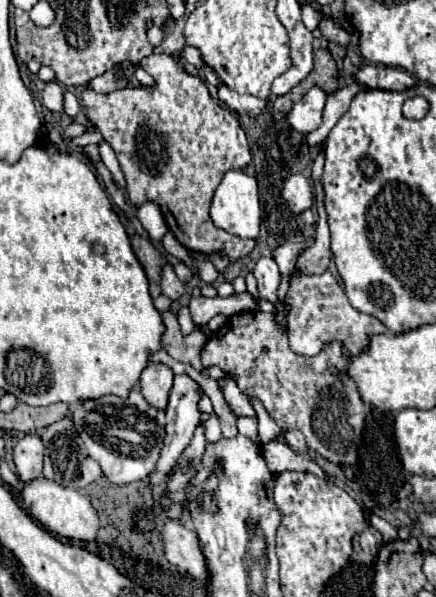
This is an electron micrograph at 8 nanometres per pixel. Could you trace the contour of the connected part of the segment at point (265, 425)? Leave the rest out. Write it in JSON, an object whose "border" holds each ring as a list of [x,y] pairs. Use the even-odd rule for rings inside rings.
{"border":[[[251,399],[251,403],[253,403],[253,407],[255,407],[255,411],[257,411],[257,417],[259,417],[259,439],[261,439],[261,443],[273,441],[273,439],[281,433],[281,429],[279,429],[277,423],[263,411],[263,407],[261,407],[261,403],[259,403],[257,399]]]}

